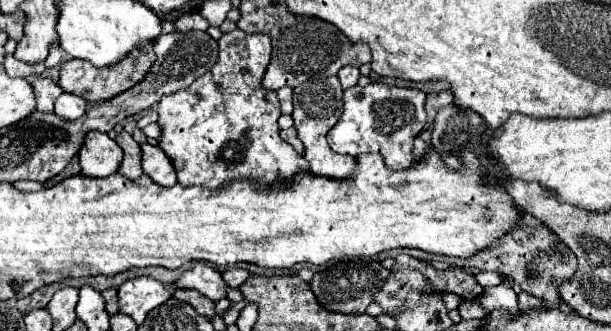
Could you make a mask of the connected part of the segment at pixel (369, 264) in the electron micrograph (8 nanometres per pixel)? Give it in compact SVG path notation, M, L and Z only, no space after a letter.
M376 260L336 262L336 264L316 272L310 282L310 288L324 308L342 312L342 314L362 314L362 312L366 312L366 306L372 304L372 294L376 294L384 286L388 274L390 274L390 270L386 270Z

